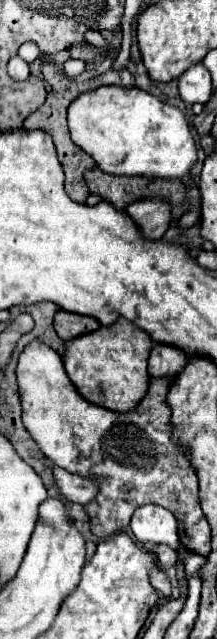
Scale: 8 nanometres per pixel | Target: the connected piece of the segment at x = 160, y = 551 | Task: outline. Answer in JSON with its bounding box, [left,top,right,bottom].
[149,544,177,572]

